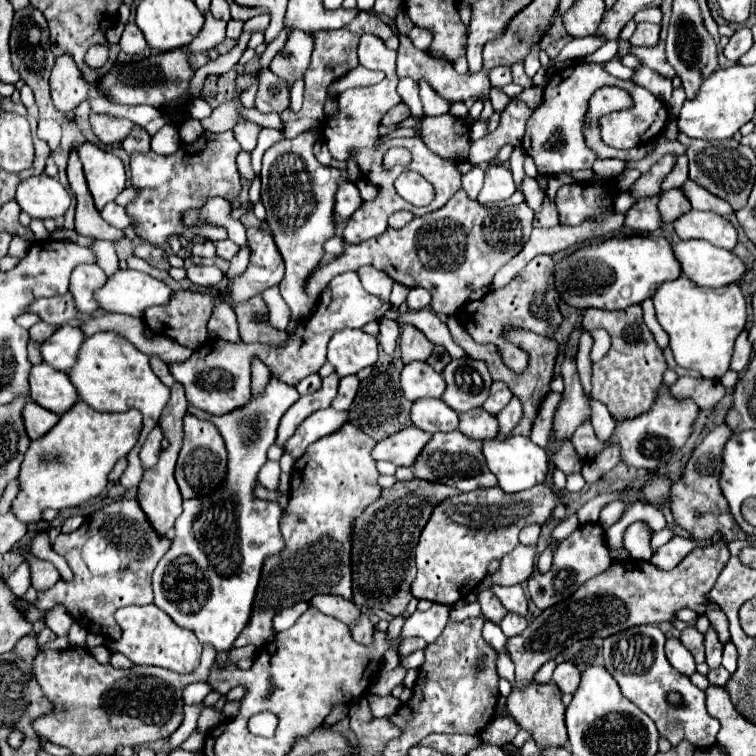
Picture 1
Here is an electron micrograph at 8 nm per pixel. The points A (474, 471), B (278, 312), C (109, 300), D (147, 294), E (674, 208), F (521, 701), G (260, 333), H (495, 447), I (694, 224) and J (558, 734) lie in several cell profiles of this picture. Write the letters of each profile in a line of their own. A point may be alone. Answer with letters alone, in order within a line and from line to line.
A
B
C D
E
F J
G
H
I

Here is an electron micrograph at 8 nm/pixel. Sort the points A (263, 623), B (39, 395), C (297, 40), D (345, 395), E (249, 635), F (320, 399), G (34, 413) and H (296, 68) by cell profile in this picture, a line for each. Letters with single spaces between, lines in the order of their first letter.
A E
B
C H
D
F
G

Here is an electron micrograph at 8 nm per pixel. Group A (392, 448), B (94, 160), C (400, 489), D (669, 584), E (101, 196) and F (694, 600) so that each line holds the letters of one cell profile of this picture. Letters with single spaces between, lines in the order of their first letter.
A
B E
C
D F

